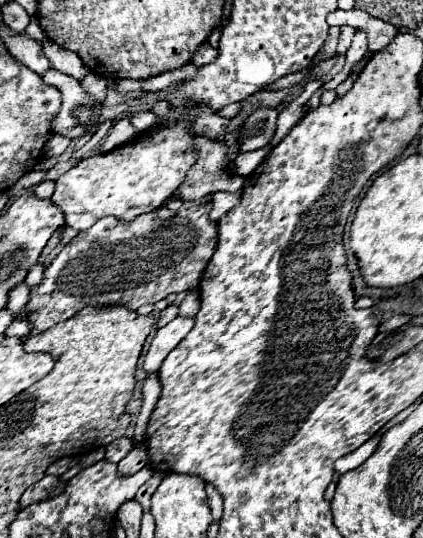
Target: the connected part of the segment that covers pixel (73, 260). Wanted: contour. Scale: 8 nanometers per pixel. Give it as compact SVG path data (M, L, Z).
M204 202L200 210L190 208L168 220L140 214L124 222L110 216L78 232L44 270L44 280L30 290L30 302L20 314L34 326L28 336L76 316L86 306L118 304L136 310L142 304L164 300L172 292L178 294L196 288L218 240L216 224L208 218L210 210L212 202Z

